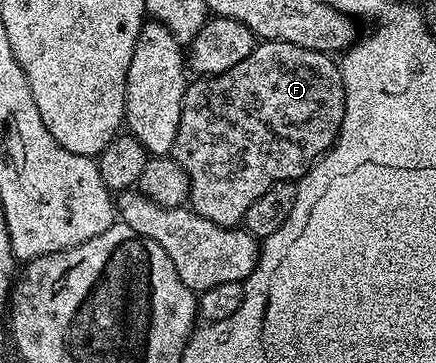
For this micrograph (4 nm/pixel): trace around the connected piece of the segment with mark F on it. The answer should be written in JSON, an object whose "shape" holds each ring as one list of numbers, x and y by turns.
{"shape":[[262,41,255,44,254,50,244,59,240,59,240,63,236,63,236,67,232,67,215,77,199,76,197,79,191,80,186,86,182,114,180,115,180,127,176,131,172,150,174,160,178,161,180,167,184,167,184,171,190,176,189,208,204,215,204,219,212,219,212,223,217,225,241,226,242,216,248,211,248,207,252,207,252,203,256,203,256,199,260,199,260,195,264,195,264,191,268,191,268,187,272,187,275,181,294,181,303,177,307,169,322,154,332,148,341,129,344,113,345,85,342,82,342,70,339,62,331,54,312,51,308,47,296,47,296,43,288,43,287,41]]}

